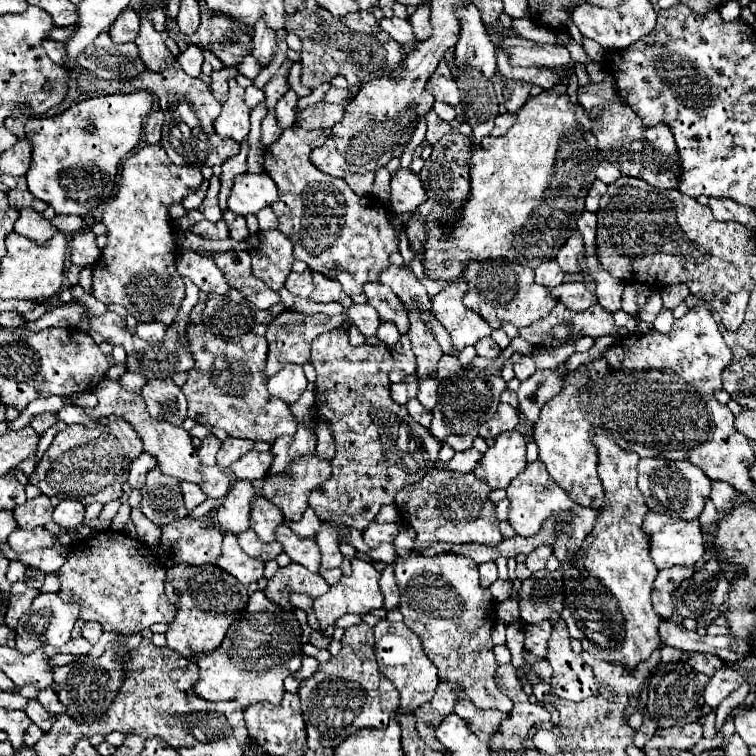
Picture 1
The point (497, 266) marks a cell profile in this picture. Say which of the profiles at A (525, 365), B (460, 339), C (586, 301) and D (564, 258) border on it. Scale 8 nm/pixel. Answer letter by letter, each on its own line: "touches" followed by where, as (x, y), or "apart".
A: apart
B: touches (474, 310)
C: touches (552, 295)
D: apart

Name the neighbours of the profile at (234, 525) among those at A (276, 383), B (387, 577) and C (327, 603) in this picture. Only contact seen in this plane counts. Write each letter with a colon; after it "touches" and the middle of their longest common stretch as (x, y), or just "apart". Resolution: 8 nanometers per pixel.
A: apart
B: apart
C: apart

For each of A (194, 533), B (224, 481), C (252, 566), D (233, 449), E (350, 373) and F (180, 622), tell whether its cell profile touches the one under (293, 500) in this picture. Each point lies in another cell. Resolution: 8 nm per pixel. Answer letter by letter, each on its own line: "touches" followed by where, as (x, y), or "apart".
A: apart
B: apart
C: apart
D: apart
E: touches (322, 483)
F: apart

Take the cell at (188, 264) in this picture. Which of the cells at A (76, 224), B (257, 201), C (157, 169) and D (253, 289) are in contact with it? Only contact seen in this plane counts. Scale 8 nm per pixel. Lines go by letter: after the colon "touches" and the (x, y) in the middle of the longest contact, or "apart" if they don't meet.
A: apart
B: apart
C: touches (175, 264)
D: touches (222, 272)

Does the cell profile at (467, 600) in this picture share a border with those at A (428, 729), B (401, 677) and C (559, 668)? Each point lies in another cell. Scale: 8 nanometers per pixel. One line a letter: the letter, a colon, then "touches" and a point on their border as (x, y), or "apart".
A: touches (436, 710)
B: touches (426, 656)
C: apart

